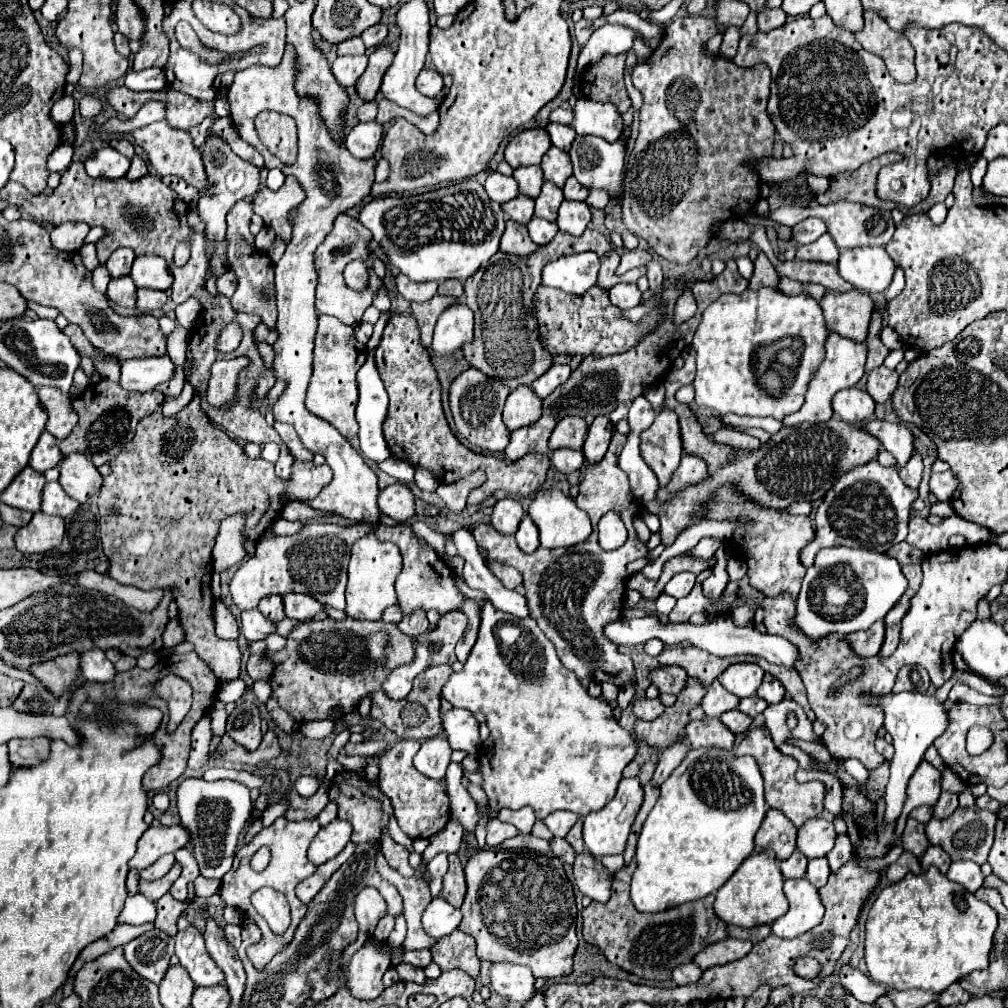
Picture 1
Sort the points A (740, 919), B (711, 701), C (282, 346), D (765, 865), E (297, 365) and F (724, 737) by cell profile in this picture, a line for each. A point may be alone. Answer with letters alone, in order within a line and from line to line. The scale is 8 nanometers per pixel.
A D
B
C E
F

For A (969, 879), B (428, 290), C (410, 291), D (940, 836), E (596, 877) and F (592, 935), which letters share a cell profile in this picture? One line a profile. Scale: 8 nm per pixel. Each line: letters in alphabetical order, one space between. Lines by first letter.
A
B C
D
E
F

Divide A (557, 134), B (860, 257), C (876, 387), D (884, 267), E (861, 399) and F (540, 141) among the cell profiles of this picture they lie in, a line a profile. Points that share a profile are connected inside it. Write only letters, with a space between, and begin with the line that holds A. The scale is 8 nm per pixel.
A
B D
C
E
F

